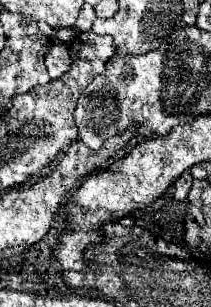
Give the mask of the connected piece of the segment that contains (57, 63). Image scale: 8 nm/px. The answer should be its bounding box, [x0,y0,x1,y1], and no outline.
[46,45,70,79]

